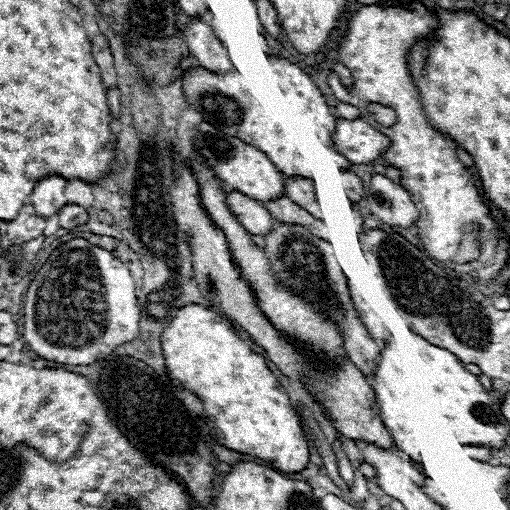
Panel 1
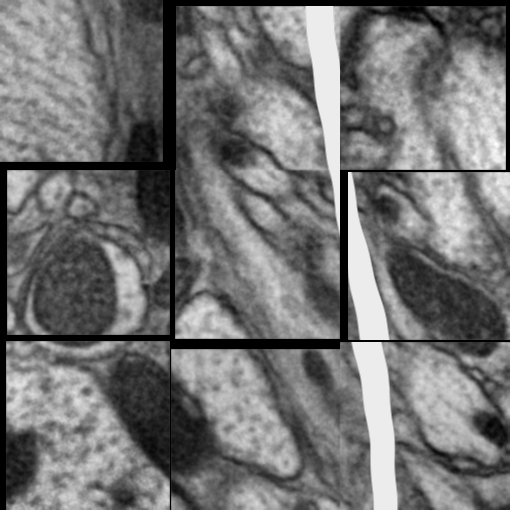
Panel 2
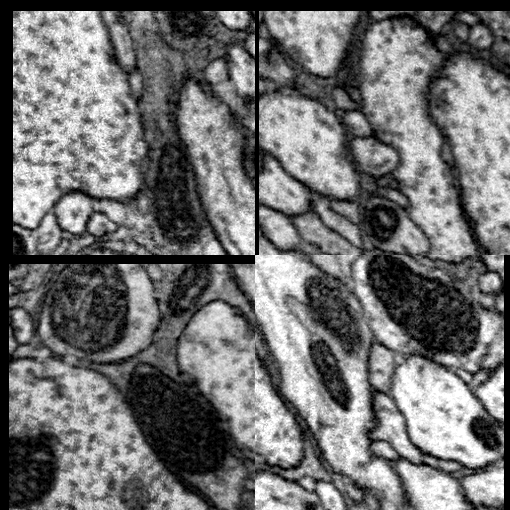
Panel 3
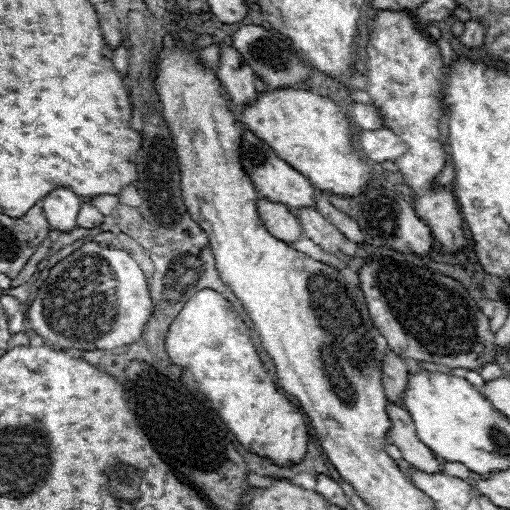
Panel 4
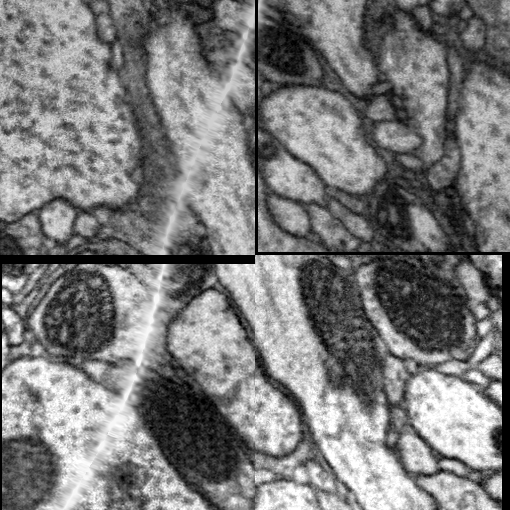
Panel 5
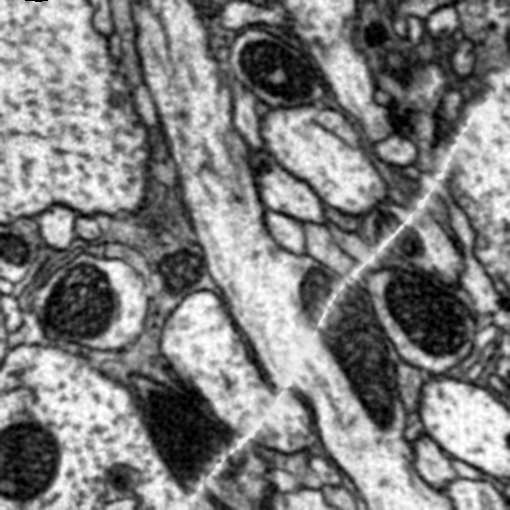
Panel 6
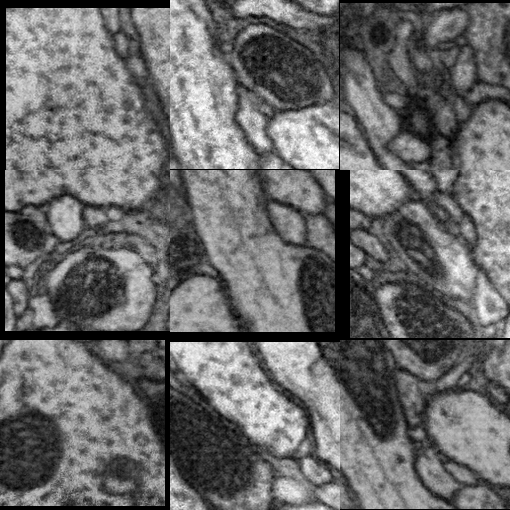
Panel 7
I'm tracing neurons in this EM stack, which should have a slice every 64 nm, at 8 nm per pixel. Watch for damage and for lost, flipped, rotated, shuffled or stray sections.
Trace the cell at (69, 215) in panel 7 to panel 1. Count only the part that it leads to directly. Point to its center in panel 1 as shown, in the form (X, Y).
(49, 198)

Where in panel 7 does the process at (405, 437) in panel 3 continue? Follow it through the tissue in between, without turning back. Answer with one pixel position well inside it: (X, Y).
(429, 468)

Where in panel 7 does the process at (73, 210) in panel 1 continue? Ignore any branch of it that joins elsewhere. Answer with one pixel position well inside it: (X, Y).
(94, 218)

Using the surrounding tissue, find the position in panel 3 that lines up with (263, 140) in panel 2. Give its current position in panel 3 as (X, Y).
(271, 145)

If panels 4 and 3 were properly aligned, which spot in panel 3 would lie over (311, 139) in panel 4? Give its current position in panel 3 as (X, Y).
(314, 150)

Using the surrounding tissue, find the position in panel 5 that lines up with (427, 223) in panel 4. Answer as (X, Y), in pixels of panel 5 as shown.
(432, 214)

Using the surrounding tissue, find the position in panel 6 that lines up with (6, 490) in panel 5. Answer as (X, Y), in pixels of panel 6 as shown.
(4, 480)

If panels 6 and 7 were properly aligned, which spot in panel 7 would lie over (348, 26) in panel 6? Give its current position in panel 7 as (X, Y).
(351, 24)

